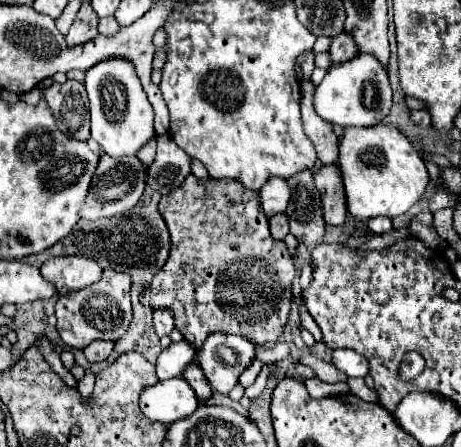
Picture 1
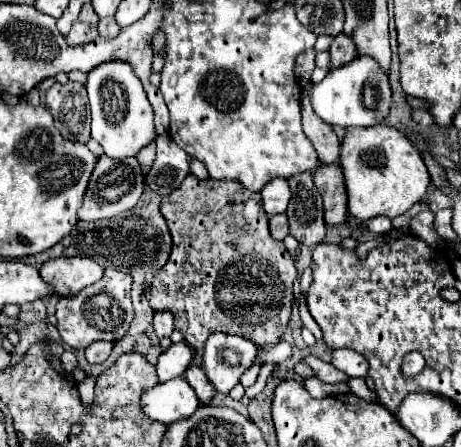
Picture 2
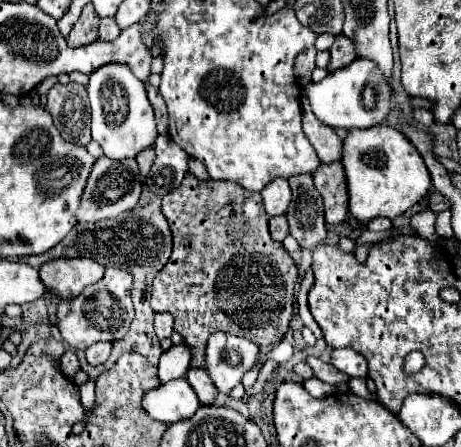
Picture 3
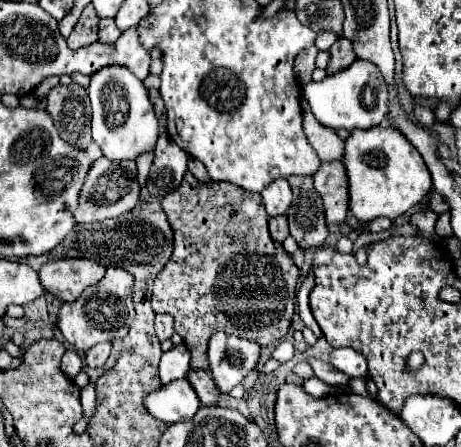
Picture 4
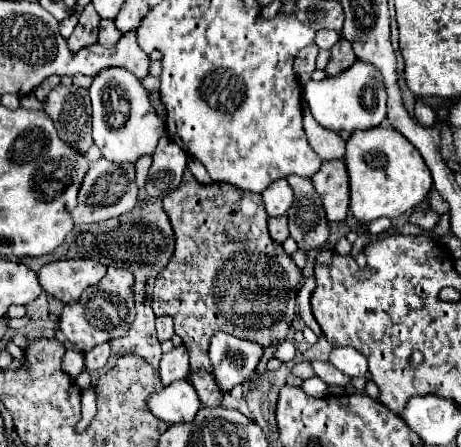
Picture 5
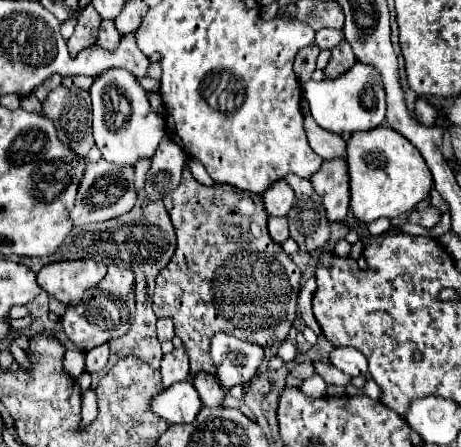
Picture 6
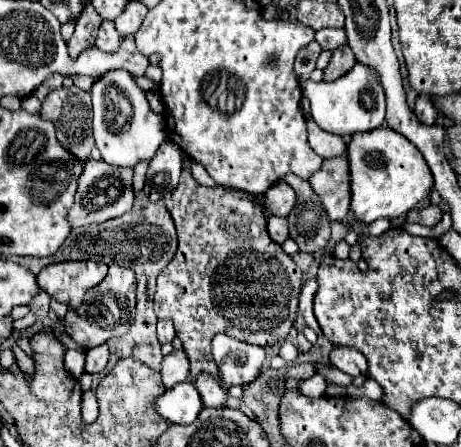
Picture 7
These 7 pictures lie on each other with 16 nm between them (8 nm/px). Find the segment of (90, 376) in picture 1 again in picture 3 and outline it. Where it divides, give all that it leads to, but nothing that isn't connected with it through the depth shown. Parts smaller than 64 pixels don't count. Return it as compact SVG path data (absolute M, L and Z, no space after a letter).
M88 378L82 386L80 386L80 396L82 396L82 406L88 414L92 412L95 404L95 381Z

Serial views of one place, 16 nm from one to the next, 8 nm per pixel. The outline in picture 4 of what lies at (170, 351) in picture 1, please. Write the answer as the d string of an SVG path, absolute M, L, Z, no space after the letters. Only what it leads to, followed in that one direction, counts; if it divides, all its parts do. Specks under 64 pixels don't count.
M184 344L174 346L172 350L168 350L168 352L162 354L160 366L158 366L162 384L186 376L188 370L190 370L190 356L188 356L188 350L184 348Z

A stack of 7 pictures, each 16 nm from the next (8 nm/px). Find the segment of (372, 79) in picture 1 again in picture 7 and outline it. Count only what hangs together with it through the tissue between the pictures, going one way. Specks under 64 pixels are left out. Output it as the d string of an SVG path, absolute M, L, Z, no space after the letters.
M356 62L356 66L340 76L334 82L304 82L302 84L304 96L310 100L312 106L312 118L314 122L332 134L344 136L344 134L356 134L366 132L382 126L384 114L386 114L386 94L380 84L380 76L374 72L374 68Z

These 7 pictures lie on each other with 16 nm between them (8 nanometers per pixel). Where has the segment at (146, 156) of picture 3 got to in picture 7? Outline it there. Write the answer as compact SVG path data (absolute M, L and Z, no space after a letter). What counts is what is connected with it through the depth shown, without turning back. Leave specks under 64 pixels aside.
M140 160L140 162L134 166L134 188L136 188L136 192L140 192L140 190L144 188L144 178L146 178L148 166L150 166L148 160Z

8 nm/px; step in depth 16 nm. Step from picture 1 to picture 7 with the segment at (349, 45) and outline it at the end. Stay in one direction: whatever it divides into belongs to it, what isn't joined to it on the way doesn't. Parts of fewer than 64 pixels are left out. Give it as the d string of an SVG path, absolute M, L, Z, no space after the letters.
M348 44L338 46L336 50L332 50L330 64L324 68L324 80L340 78L344 72L348 72L348 68L352 68L352 64L356 64L352 48Z

